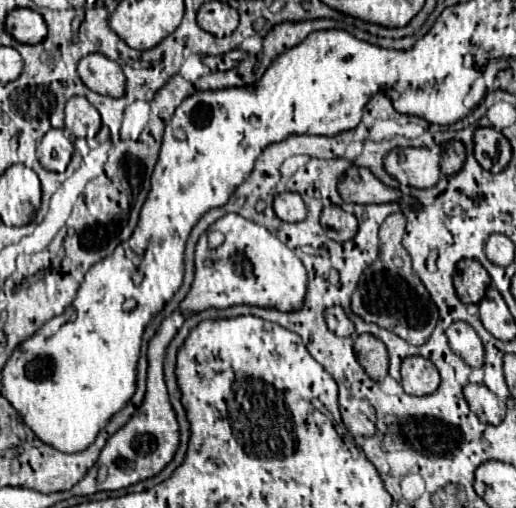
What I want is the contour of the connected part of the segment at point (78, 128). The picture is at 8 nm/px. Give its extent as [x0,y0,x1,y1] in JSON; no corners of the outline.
[66,97,100,137]

